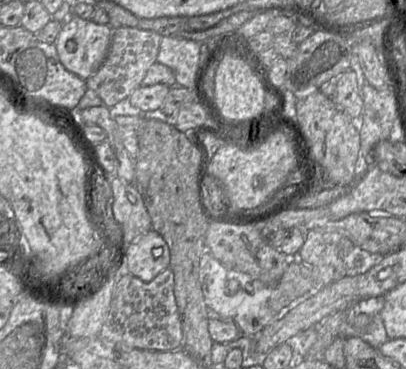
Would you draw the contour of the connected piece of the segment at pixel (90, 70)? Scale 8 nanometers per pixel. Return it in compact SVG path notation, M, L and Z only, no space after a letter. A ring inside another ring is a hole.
M69 16L54 43L61 64L87 80L95 74L109 52L113 29L78 16Z

